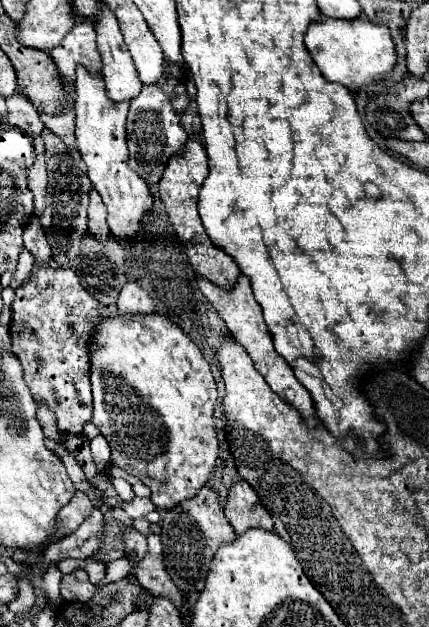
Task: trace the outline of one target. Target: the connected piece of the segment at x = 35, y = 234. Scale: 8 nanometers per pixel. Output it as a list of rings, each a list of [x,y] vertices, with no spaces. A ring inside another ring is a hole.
[[[32,216],[30,224],[24,228],[24,248],[30,254],[34,254],[36,264],[42,264],[42,262],[46,262],[50,258],[50,246],[48,246],[44,228],[40,226],[36,216]]]

